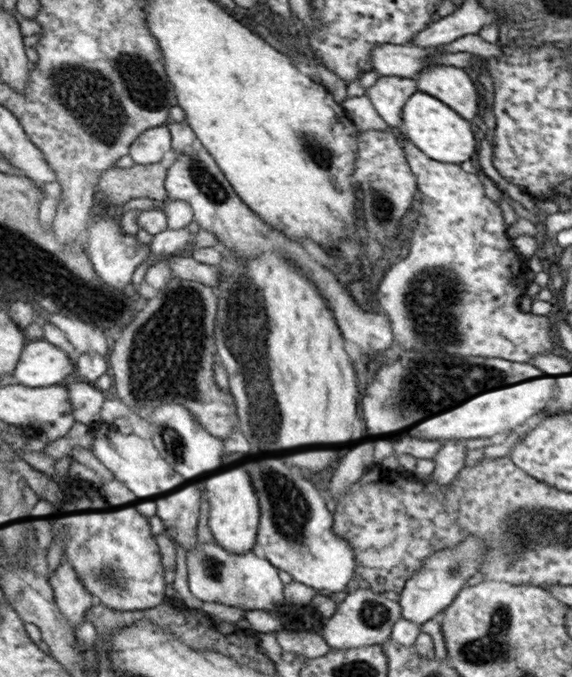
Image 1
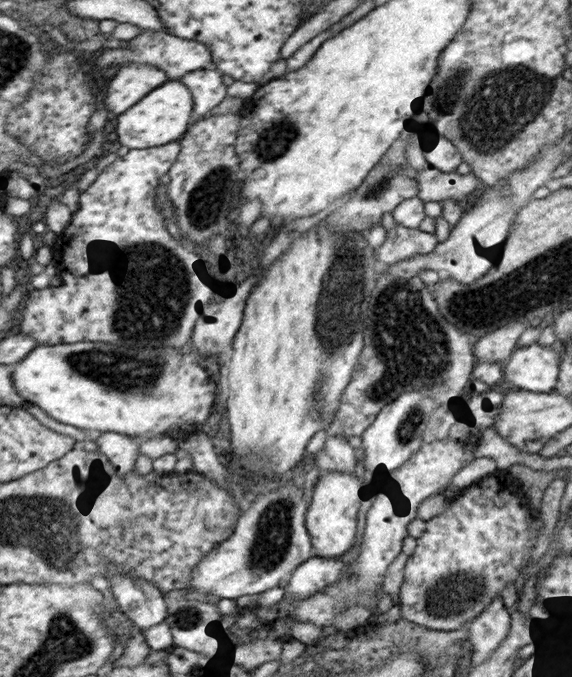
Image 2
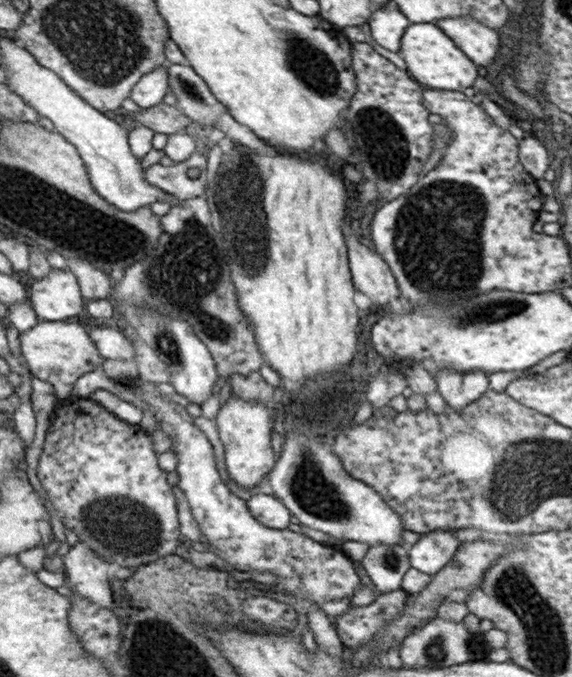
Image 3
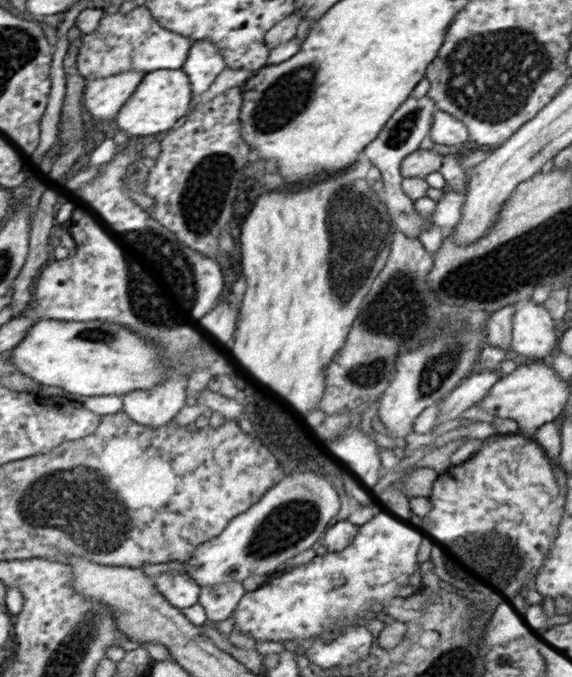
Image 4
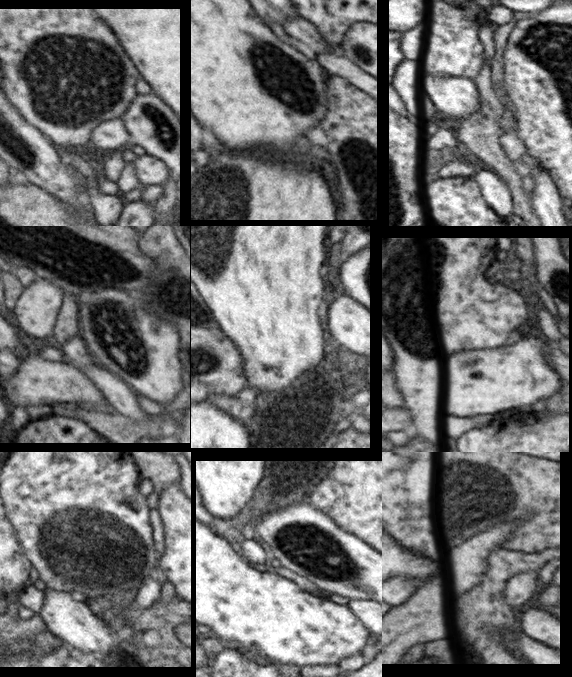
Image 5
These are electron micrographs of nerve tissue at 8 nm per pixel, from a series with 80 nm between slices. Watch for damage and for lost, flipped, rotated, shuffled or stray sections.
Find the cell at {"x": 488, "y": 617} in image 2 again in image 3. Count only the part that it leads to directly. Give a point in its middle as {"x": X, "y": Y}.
{"x": 86, "y": 575}

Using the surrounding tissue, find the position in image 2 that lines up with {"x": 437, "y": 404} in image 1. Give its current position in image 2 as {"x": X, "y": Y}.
{"x": 141, "y": 387}

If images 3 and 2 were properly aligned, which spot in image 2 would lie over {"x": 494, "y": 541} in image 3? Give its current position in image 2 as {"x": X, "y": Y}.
{"x": 85, "y": 596}

